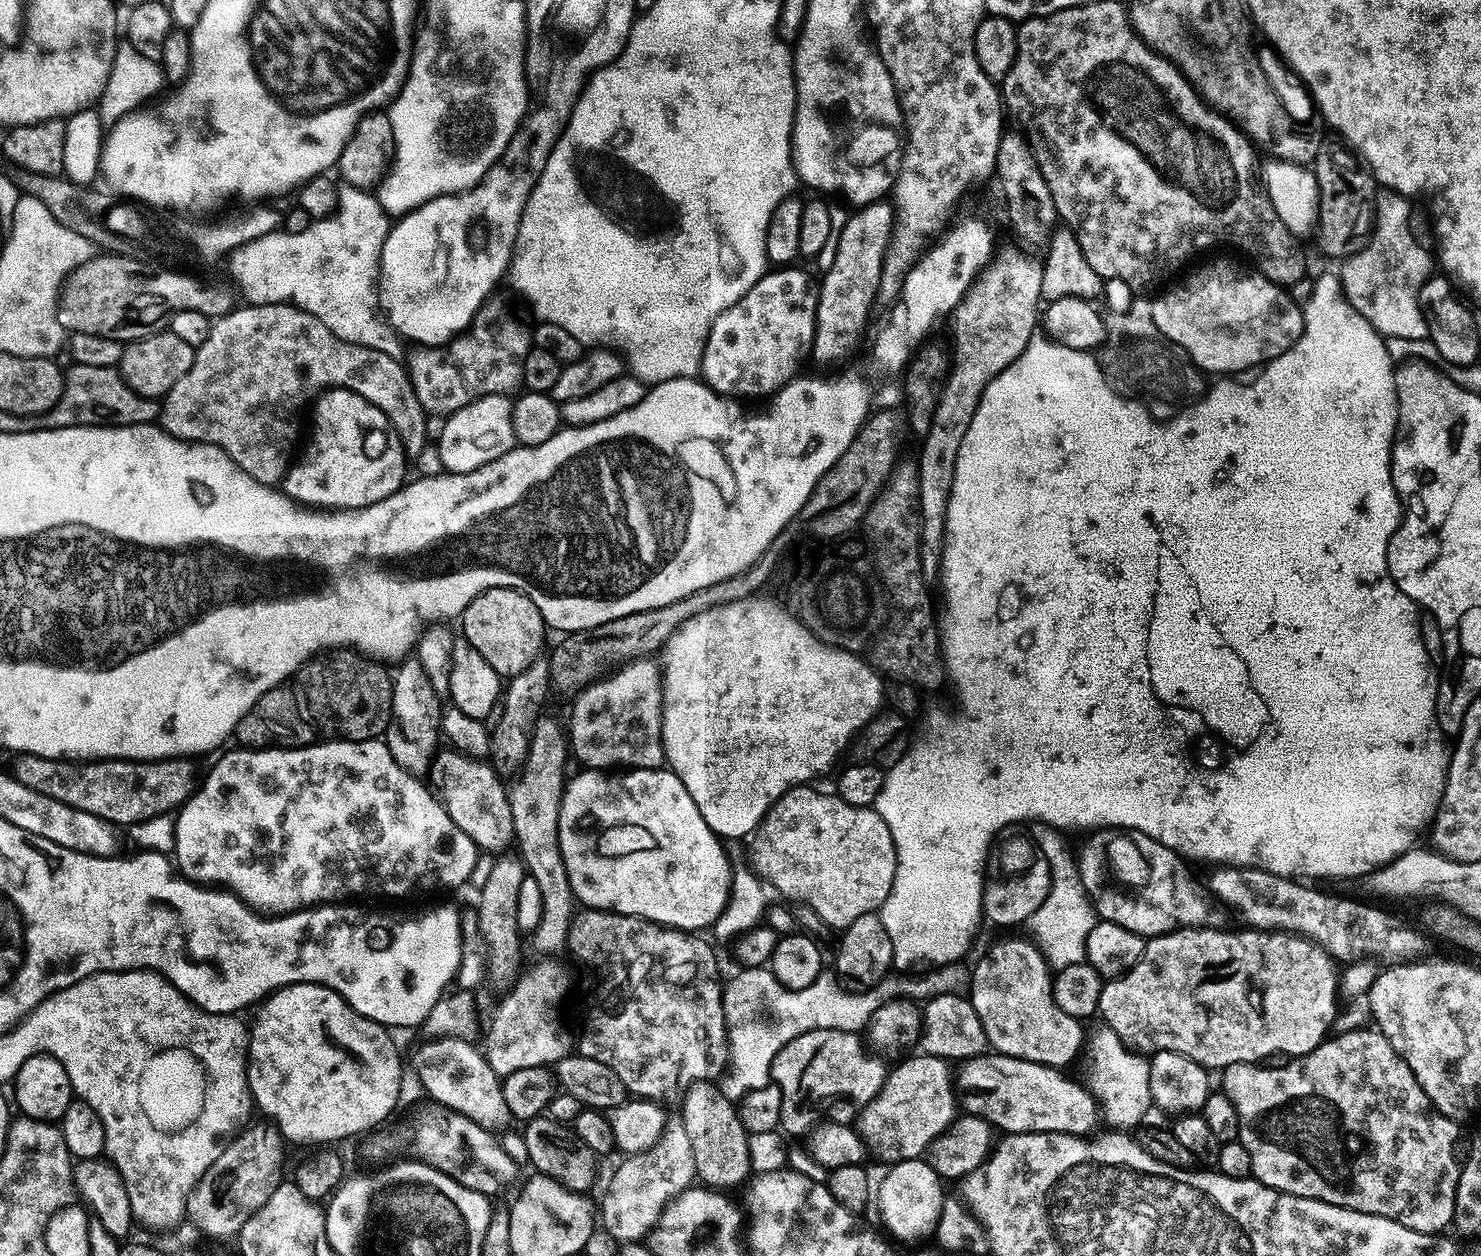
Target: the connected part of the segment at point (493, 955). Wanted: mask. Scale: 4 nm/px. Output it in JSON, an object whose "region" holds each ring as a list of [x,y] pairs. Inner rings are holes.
{"region":[[[519,859],[500,860],[488,872],[484,885],[480,888],[480,905],[476,908],[476,924],[488,951],[488,980],[496,988],[511,989],[521,971],[520,939],[517,920],[518,890],[522,886],[526,869]]]}

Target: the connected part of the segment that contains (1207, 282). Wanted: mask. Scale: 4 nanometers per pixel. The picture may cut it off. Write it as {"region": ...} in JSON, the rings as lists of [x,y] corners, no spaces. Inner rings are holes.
{"region":[[[1212,260],[1194,269],[1177,288],[1151,301],[1154,326],[1170,342],[1182,346],[1205,373],[1244,372],[1255,364],[1267,365],[1298,342],[1296,332],[1302,334],[1304,314],[1296,316],[1301,305],[1281,285],[1251,271],[1243,272],[1232,260]]]}

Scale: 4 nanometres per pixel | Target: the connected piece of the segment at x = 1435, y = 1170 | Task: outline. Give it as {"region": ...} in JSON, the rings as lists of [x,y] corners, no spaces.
{"region":[[[1368,1030],[1340,1032],[1336,1034],[1336,1037],[1333,1035],[1331,1038],[1325,1039],[1323,1044],[1319,1044],[1313,1052],[1289,1059],[1284,1062],[1288,1064],[1282,1065],[1281,1068],[1264,1068],[1268,1066],[1257,1066],[1256,1064],[1231,1064],[1229,1068],[1223,1069],[1222,1091],[1234,1104],[1234,1110],[1238,1110],[1238,1126],[1240,1127],[1238,1139],[1244,1143],[1246,1150],[1250,1150],[1252,1176],[1267,1188],[1273,1188],[1291,1196],[1321,1200],[1339,1208],[1349,1208],[1355,1212],[1385,1216],[1415,1232],[1443,1233],[1443,1228],[1456,1216],[1456,1187],[1460,1181],[1461,1170],[1458,1160],[1456,1164],[1457,1121],[1444,1116],[1435,1108],[1431,1098],[1426,1094],[1426,1090],[1422,1090],[1418,1078],[1414,1078],[1410,1066],[1394,1050],[1394,1046],[1390,1046],[1388,1039],[1379,1030],[1364,1031]]]}

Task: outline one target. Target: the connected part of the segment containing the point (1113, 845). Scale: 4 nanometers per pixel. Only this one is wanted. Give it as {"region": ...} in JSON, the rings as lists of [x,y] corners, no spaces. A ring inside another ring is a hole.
{"region":[[[1141,832],[1116,835],[1120,836],[1114,837],[1105,848],[1088,844],[1078,856],[1080,876],[1100,920],[1109,920],[1145,938],[1163,936],[1178,928],[1198,928],[1211,921],[1208,920],[1212,916],[1209,893],[1205,885],[1203,888],[1188,873],[1189,865],[1177,853]],[[1104,863],[1116,871],[1116,884],[1105,888]]]}

